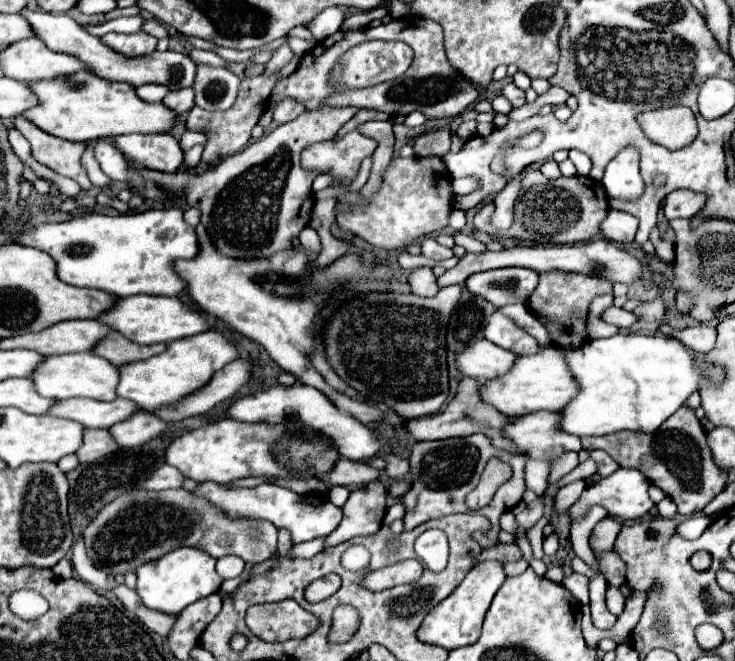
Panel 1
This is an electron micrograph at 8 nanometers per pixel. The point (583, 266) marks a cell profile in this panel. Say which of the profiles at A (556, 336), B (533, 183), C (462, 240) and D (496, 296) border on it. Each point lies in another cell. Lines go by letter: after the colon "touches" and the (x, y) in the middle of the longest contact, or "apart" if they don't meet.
A: touches (579, 272)
B: touches (568, 243)
C: touches (476, 252)
D: touches (502, 267)

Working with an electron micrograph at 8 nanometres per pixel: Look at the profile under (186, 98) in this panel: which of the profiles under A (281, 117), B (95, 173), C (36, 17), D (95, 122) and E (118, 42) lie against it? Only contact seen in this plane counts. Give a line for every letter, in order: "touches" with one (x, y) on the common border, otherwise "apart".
A: apart
B: apart
C: touches (181, 89)
D: touches (168, 107)
E: apart

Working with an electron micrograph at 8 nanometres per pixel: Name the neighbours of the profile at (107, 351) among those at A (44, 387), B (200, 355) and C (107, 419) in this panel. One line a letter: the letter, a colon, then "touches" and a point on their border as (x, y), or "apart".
A: touches (105, 358)
B: touches (144, 359)
C: apart

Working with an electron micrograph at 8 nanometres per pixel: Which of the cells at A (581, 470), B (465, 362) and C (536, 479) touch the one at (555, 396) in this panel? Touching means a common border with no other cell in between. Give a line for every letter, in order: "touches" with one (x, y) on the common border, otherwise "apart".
A: apart
B: touches (503, 374)
C: touches (536, 411)

